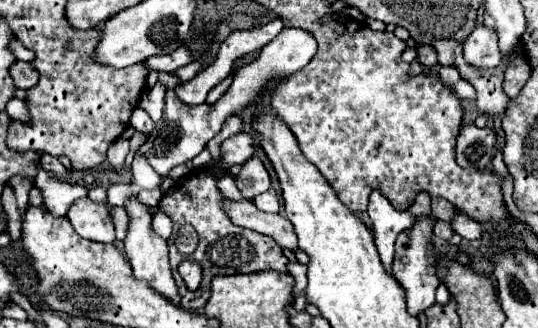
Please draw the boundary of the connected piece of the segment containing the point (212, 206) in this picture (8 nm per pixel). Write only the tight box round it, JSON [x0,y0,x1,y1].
[160,117,288,311]

